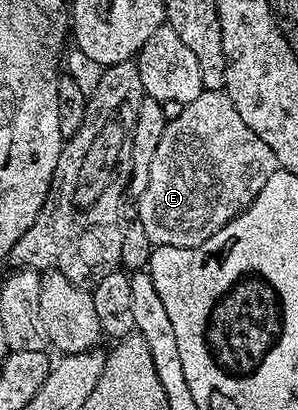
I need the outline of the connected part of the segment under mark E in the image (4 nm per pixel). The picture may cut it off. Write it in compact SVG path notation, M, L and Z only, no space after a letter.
M205 90L203 94L198 96L198 100L190 100L184 103L182 112L174 120L168 121L162 132L162 140L158 140L158 149L154 151L154 160L150 160L148 179L142 183L141 190L144 191L141 192L140 203L136 206L137 212L140 213L140 226L144 229L145 236L152 241L153 247L190 248L202 244L206 240L210 240L210 236L214 236L214 232L222 229L228 221L248 209L248 206L258 196L258 192L262 192L262 188L266 188L266 180L270 180L270 176L274 176L277 168L274 152L270 152L268 145L258 136L258 132L254 132L254 128L250 128L250 124L246 124L246 120L242 120L242 116L238 116L238 108L234 108L234 104L228 99L227 93L219 90Z

